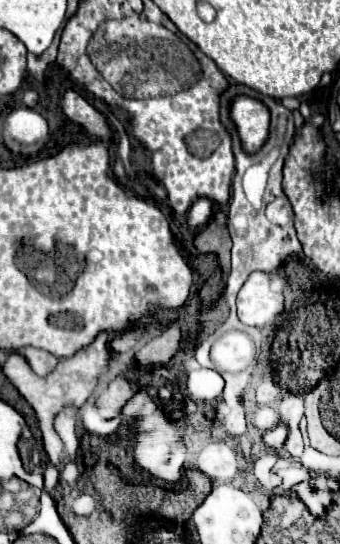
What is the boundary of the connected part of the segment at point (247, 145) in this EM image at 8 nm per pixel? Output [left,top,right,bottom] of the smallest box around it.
[232,95,270,153]

